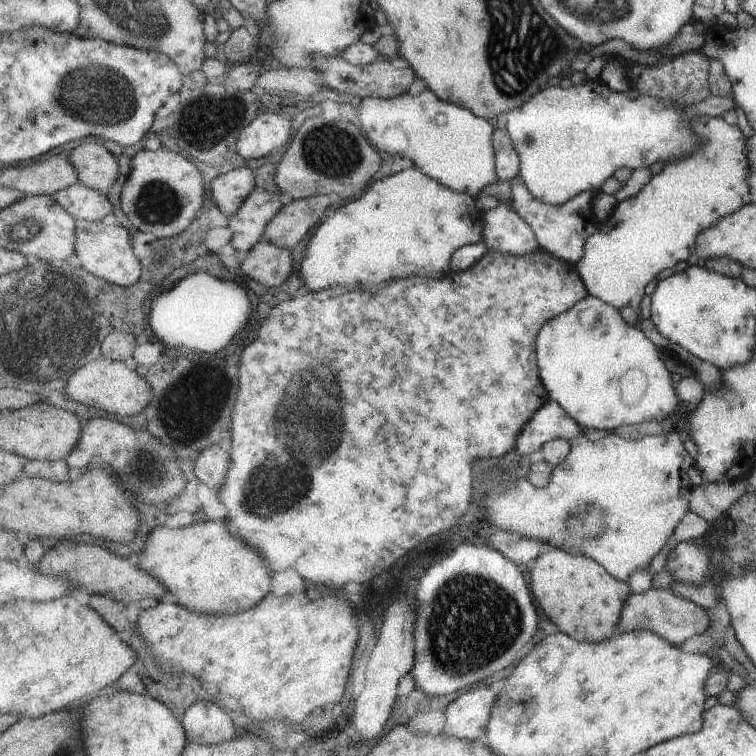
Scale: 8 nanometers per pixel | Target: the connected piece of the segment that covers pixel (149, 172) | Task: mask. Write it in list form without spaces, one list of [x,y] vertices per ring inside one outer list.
[[[159,147],[156,151],[143,150],[138,152],[133,160],[130,162],[130,175],[127,179],[127,182],[123,185],[122,188],[122,209],[125,211],[125,214],[131,219],[131,222],[134,224],[135,228],[139,231],[151,232],[157,239],[166,239],[167,237],[174,237],[181,235],[183,232],[187,231],[188,228],[195,222],[196,218],[201,209],[203,209],[205,202],[205,186],[203,186],[203,176],[201,172],[193,162],[191,162],[185,156],[181,154],[171,152],[167,148]]]

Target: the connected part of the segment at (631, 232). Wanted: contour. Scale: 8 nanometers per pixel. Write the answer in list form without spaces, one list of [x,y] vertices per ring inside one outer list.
[[[700,115],[690,117],[688,127],[700,141],[694,146],[692,153],[663,166],[661,172],[650,176],[648,183],[633,198],[619,202],[609,220],[590,229],[589,236],[583,243],[583,254],[574,264],[586,293],[618,311],[623,307],[631,307],[638,312],[640,300],[645,295],[645,286],[657,277],[661,270],[667,270],[677,262],[686,261],[689,254],[695,250],[697,234],[714,227],[720,218],[750,203],[750,188],[746,181],[748,164],[744,153],[746,139],[736,125],[729,125],[721,116]]]

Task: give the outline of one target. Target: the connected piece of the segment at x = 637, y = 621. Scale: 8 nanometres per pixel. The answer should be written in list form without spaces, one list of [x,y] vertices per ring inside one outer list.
[[[649,588],[641,594],[630,593],[623,601],[616,624],[616,632],[649,631],[671,646],[678,646],[687,638],[697,636],[711,627],[710,613],[692,602],[679,598],[669,589]]]

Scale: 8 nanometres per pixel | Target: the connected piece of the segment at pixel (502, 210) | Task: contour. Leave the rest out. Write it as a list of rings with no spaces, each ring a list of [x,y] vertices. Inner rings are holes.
[[[507,203],[484,214],[485,228],[483,242],[489,250],[505,254],[529,254],[540,249],[531,227]]]

